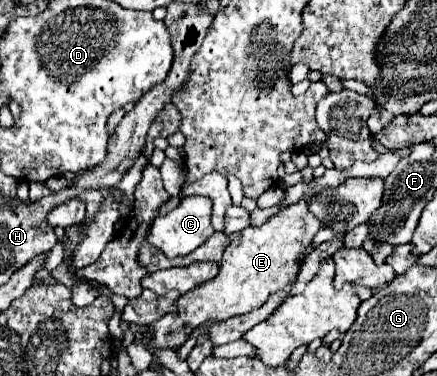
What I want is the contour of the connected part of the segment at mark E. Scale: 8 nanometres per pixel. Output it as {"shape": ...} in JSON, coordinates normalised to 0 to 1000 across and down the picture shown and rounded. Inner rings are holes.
{"shape":[[[703,529],[648,556],[597,604],[556,609],[547,636],[524,646],[510,668],[497,737],[414,785],[405,795],[405,832],[382,832],[364,854],[327,870],[309,891],[309,912],[332,896],[332,880],[346,880],[350,896],[336,912],[336,928],[410,928],[465,859],[501,859],[519,854],[524,843],[593,822],[620,779],[675,747],[684,726],[684,673],[712,652],[712,636],[730,609],[735,593],[703,561]]]}

